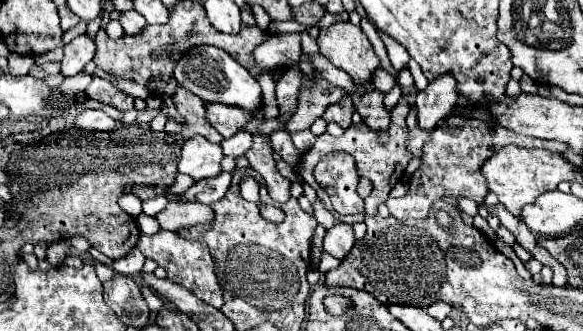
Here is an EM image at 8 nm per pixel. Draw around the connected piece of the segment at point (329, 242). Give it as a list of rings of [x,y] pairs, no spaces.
[[[336,223],[332,229],[326,231],[326,237],[324,237],[322,247],[324,247],[326,253],[330,253],[332,257],[336,257],[336,259],[342,261],[350,253],[350,249],[354,247],[352,225]]]

